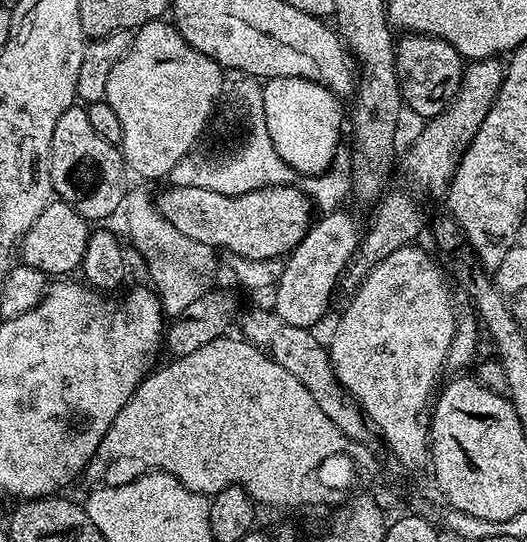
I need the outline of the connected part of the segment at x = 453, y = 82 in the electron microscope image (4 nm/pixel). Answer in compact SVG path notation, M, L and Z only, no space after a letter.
M408 31L404 38L396 41L396 78L400 81L400 95L405 106L408 105L424 119L440 114L452 96L458 91L460 77L464 74L465 58L455 45L431 33Z

